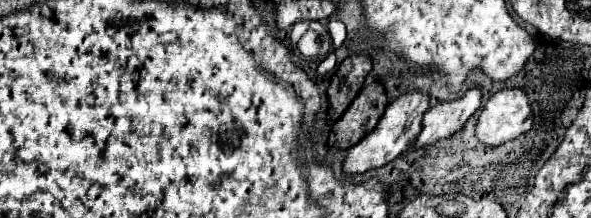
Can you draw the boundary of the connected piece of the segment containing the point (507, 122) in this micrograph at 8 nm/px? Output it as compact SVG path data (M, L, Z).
M506 87L486 101L476 125L476 135L486 145L500 145L526 133L532 121L534 113L526 91Z

